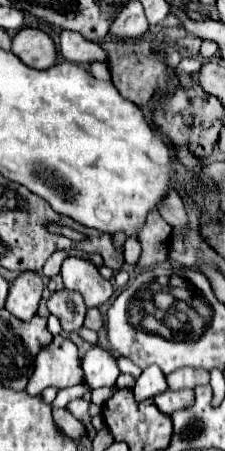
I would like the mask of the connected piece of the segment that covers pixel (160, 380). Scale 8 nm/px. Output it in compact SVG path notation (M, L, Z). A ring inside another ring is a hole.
M149 366L141 372L141 376L135 380L133 386L133 394L137 400L147 400L153 398L161 392L167 390L167 382L165 382L165 374L157 368L157 366Z

